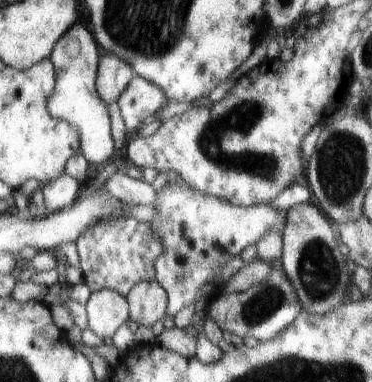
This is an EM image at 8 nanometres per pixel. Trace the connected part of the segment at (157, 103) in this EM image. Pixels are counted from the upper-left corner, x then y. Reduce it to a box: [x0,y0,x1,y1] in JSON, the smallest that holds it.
[118,75,169,132]

